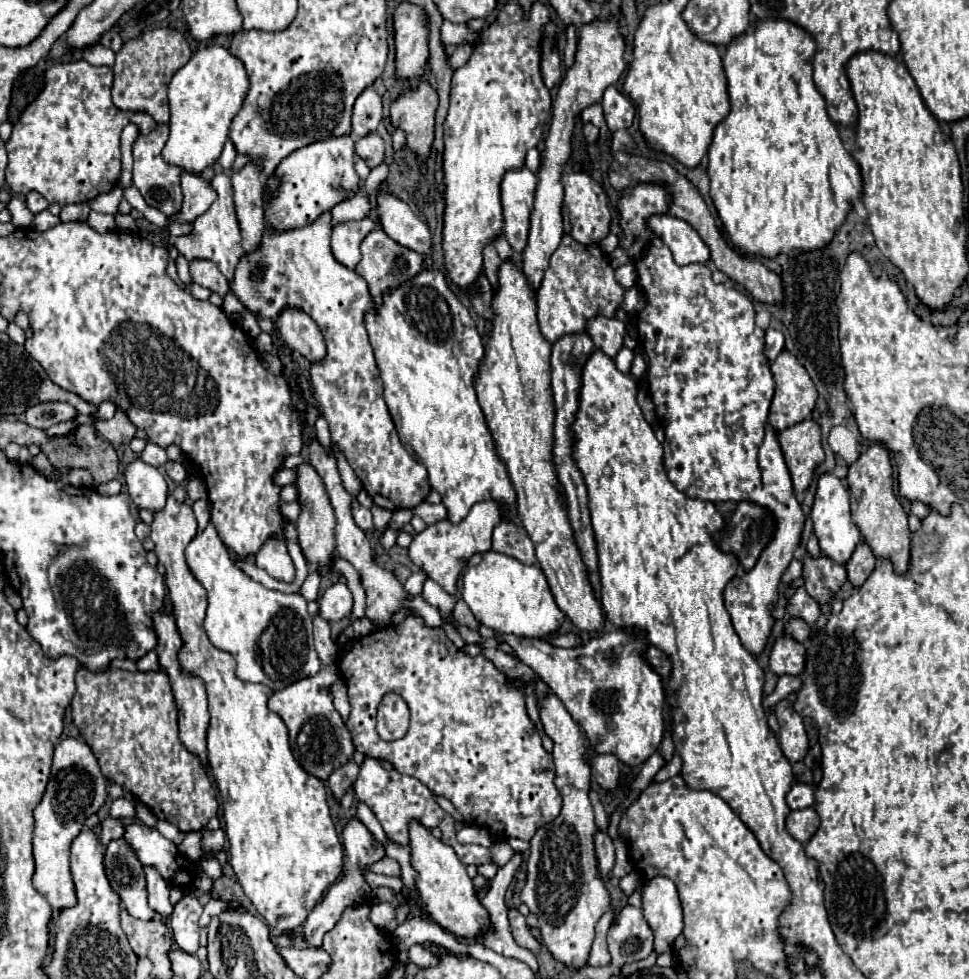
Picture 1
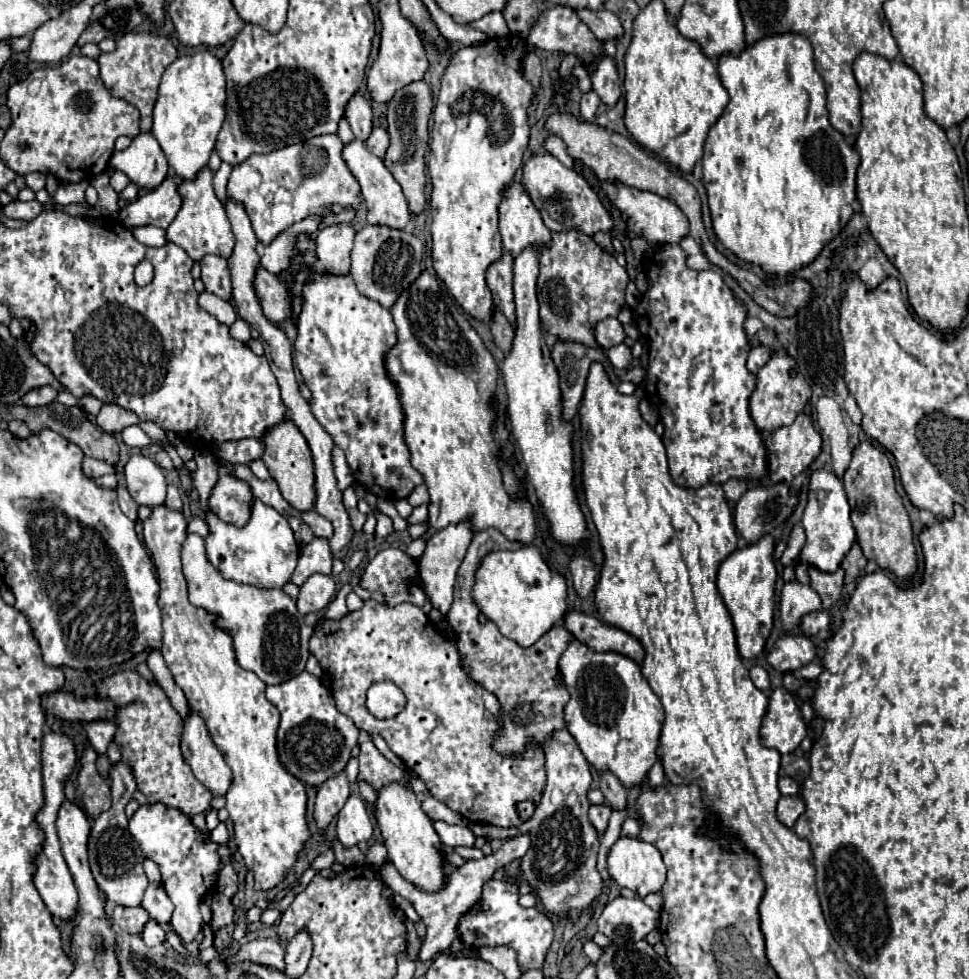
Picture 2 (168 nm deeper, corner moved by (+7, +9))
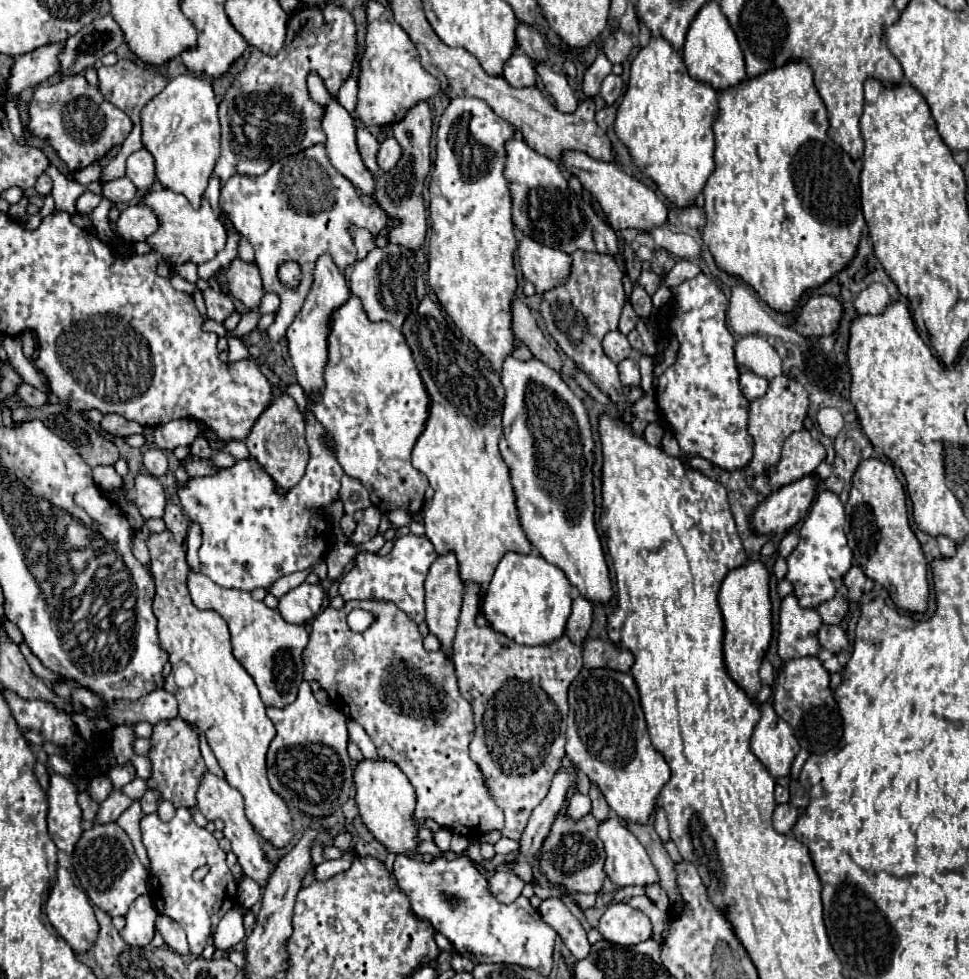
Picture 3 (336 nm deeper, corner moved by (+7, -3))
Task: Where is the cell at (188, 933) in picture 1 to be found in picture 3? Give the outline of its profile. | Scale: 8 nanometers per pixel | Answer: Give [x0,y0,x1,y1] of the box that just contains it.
[141,809,237,957]

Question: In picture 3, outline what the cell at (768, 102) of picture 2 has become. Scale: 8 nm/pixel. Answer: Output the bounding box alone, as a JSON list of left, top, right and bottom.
[703,59,865,313]

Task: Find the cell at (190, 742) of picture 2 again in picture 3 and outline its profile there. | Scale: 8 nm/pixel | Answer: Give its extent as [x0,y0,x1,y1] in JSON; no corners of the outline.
[197,771,275,885]

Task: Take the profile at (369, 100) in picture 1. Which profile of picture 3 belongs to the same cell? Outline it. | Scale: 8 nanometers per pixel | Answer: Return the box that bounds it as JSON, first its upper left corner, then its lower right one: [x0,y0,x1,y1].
[357,127,379,171]

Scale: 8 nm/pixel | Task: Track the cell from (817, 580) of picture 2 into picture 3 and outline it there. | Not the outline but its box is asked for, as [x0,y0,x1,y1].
[817,585,849,625]

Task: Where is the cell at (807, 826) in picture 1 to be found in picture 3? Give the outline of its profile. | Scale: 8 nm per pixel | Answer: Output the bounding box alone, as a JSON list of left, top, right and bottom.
[773,803,797,835]

